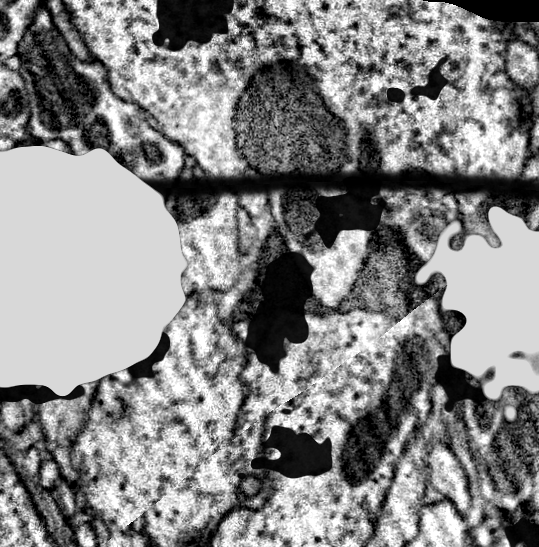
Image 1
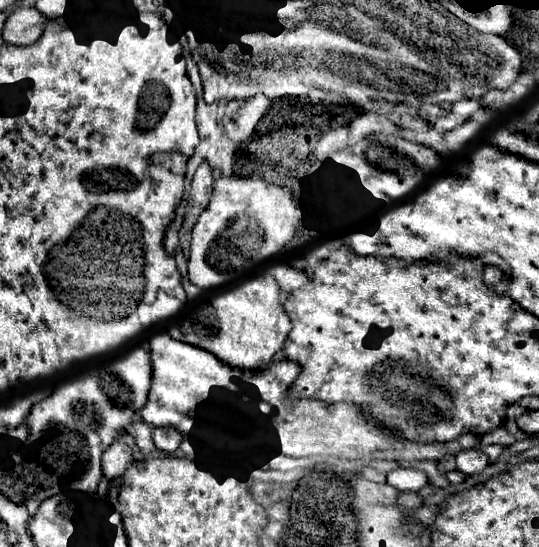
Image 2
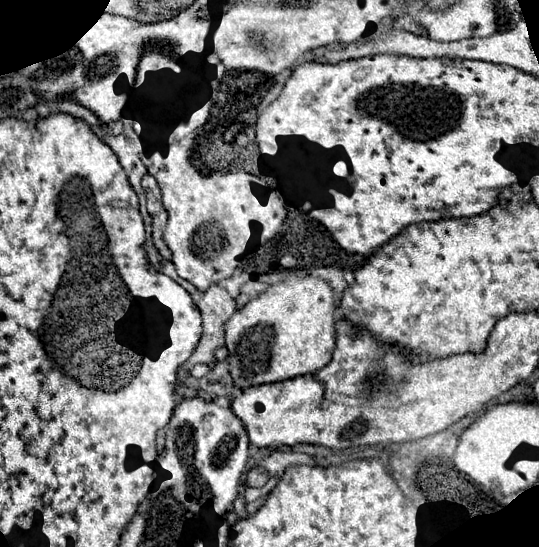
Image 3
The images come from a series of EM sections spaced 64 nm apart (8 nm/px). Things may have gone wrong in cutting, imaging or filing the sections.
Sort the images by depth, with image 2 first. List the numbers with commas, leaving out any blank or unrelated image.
2, 1, 3

